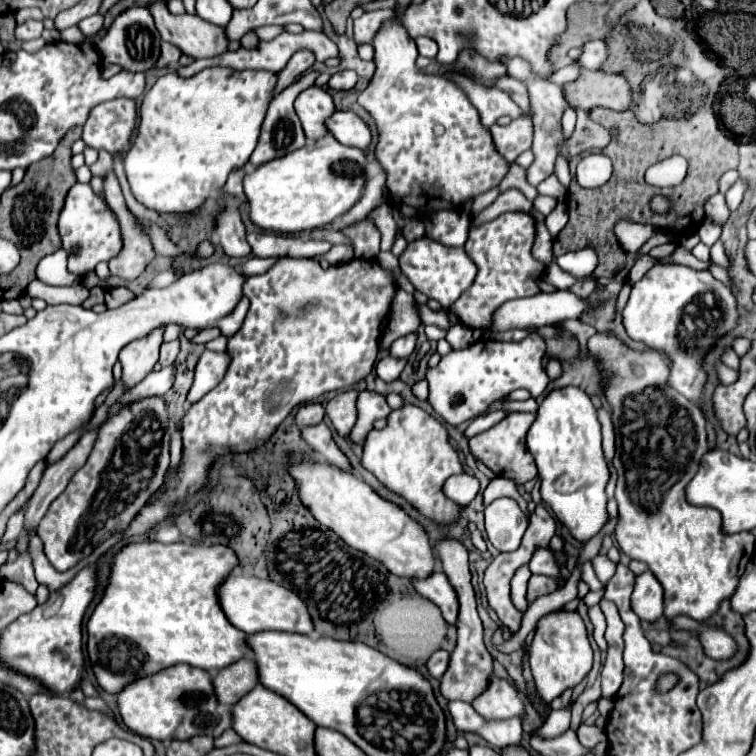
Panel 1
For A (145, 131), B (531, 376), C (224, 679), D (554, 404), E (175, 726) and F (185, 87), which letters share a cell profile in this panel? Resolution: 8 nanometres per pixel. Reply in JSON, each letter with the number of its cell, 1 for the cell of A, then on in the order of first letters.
{"A":1,"B":2,"C":3,"D":4,"E":5,"F":1}

